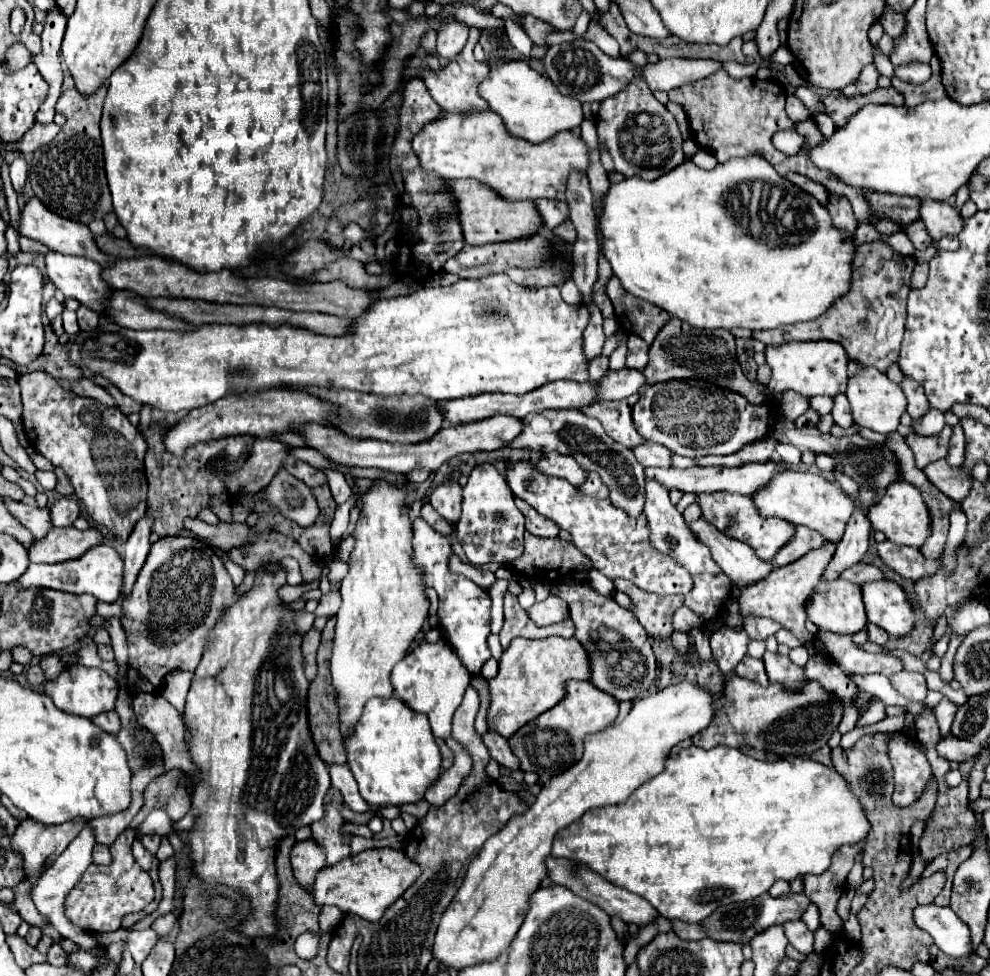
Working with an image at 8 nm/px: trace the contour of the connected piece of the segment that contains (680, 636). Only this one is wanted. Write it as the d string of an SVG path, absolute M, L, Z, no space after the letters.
M674 632L672 634L672 642L674 642L674 646L676 646L676 650L680 652L680 654L684 654L686 650L688 650L688 644L690 644L690 636L686 634L686 632Z

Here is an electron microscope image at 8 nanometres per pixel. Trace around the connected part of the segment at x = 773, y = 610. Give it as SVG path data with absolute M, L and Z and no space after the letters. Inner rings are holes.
M828 542L826 546L822 546L822 550L812 550L810 554L802 556L802 560L792 562L790 566L784 568L776 568L774 574L770 574L770 578L766 578L766 582L758 582L758 586L750 586L750 590L742 590L738 596L738 604L740 604L740 616L756 616L756 618L772 618L776 622L780 622L784 628L788 628L790 632L794 632L798 638L808 638L806 632L806 602L812 596L812 592L816 590L818 582L822 580L822 570L826 568L826 562L830 562L830 558L834 556L836 544Z

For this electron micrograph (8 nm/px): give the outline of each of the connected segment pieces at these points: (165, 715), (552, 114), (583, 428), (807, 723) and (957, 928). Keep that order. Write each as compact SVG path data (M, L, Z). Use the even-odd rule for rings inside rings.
M133 694L132 705L138 722L148 728L162 746L166 770L180 768L186 774L194 772L194 764L184 742L182 714L160 694Z
M500 62L492 64L490 78L480 84L482 98L490 104L490 110L500 114L508 132L528 142L546 142L558 132L578 128L584 120L582 102L560 94L554 82L534 72L528 62Z
M544 410L538 414L528 414L524 418L524 432L506 446L512 448L532 448L538 452L560 452L570 454L576 462L588 470L598 472L602 482L610 486L610 500L616 506L622 506L628 514L638 516L642 512L642 482L644 482L644 468L634 458L634 452L618 442L614 442L602 428L602 424L578 410Z
M728 676L724 686L724 704L718 710L718 718L714 718L706 730L696 734L692 742L700 748L714 748L718 744L730 748L746 746L780 758L810 756L836 732L842 714L842 700L814 680L804 680L800 690L792 690L780 684L768 684L766 688L740 676Z
M922 904L914 910L914 924L934 938L934 944L952 958L964 958L972 954L970 930L952 908L936 904Z

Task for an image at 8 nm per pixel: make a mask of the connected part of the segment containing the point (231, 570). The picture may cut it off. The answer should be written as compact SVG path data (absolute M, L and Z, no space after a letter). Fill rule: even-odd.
M222 556L222 564L224 564L224 568L228 570L228 574L232 576L232 582L234 582L236 586L240 586L242 580L244 580L244 570L242 570L240 566L234 566L234 562L230 562L226 556Z

